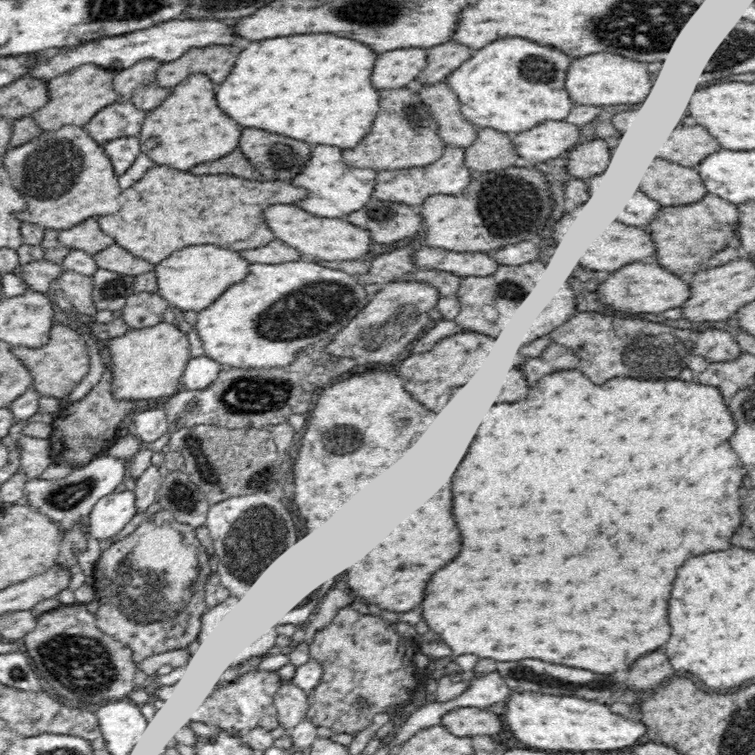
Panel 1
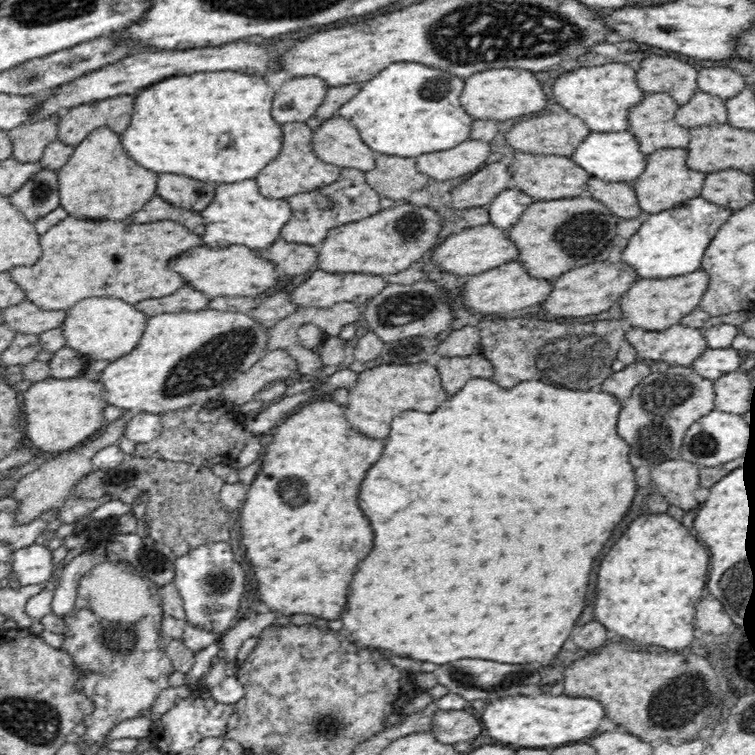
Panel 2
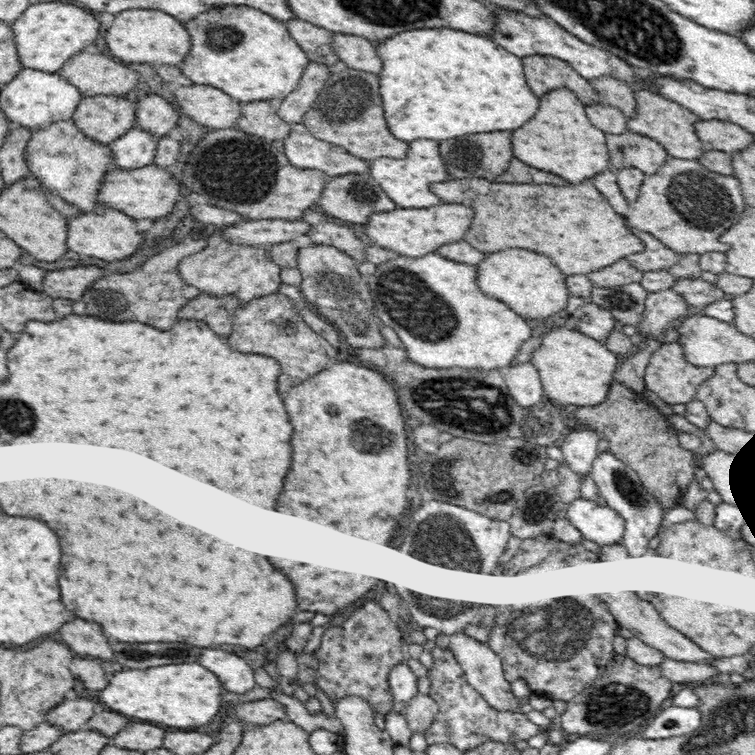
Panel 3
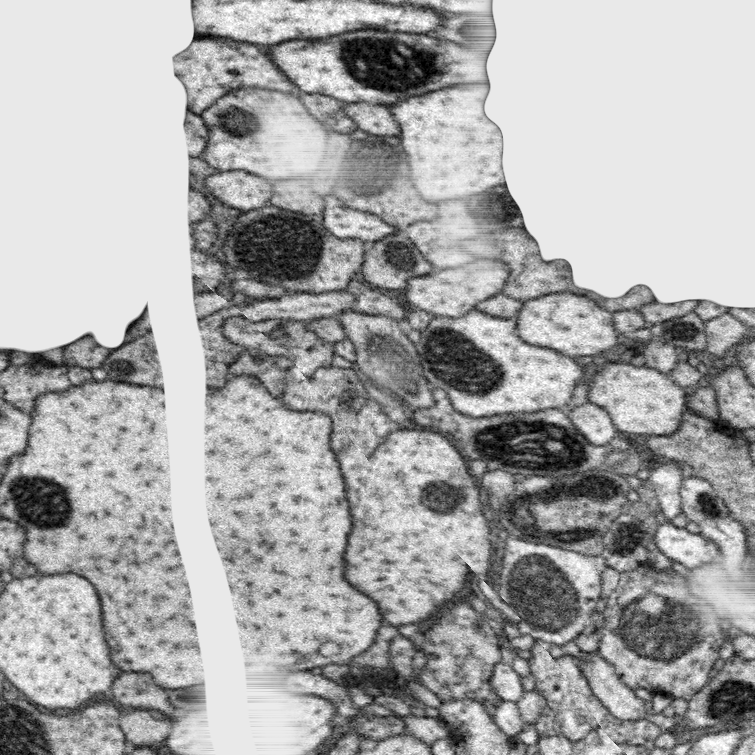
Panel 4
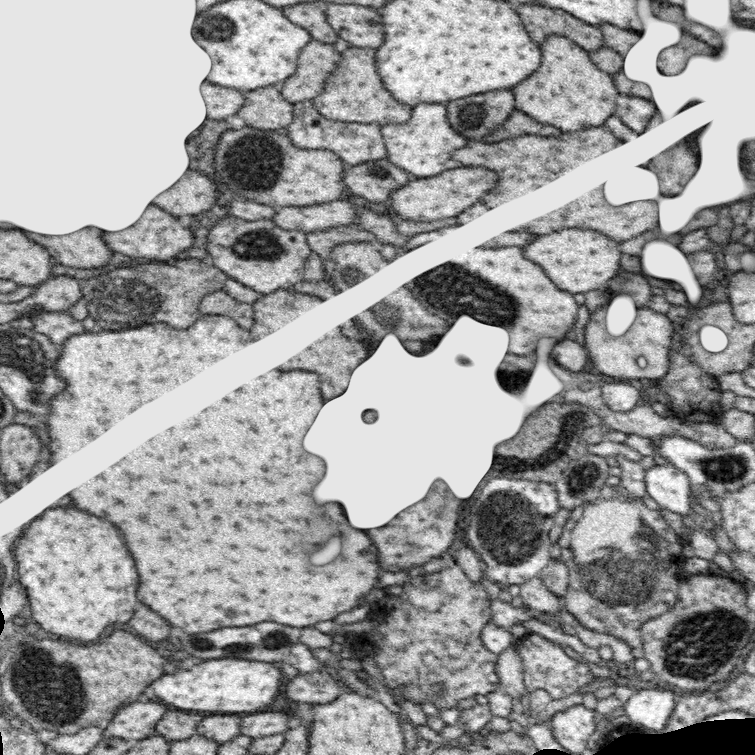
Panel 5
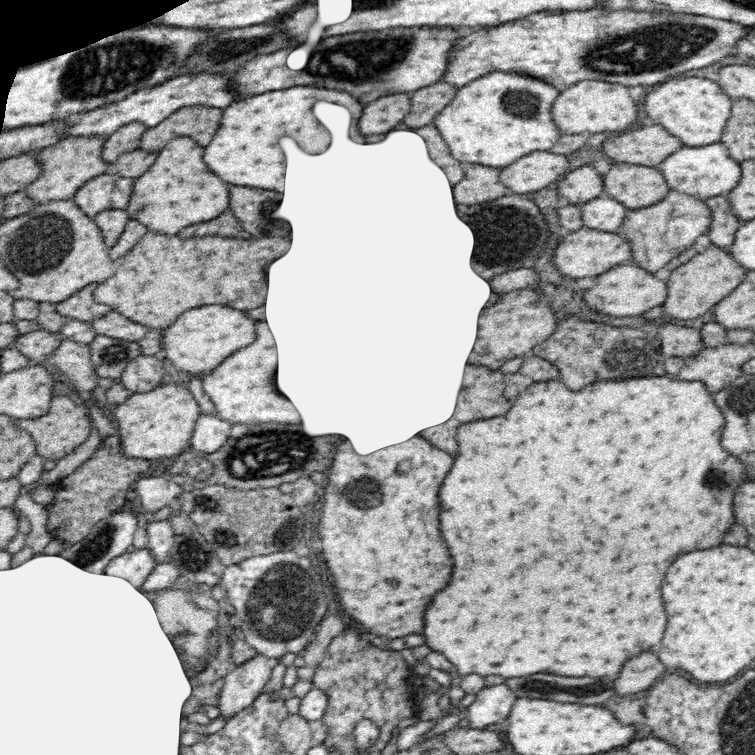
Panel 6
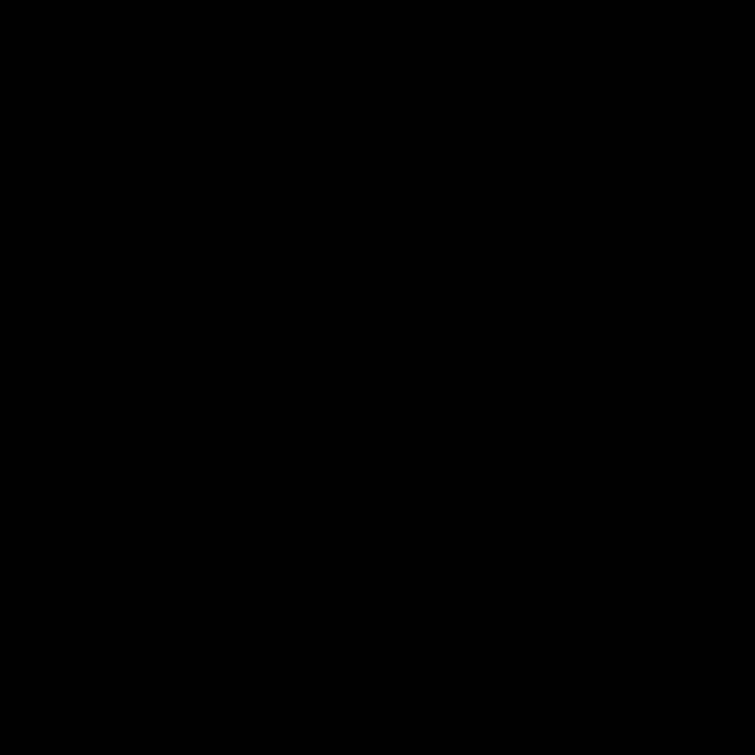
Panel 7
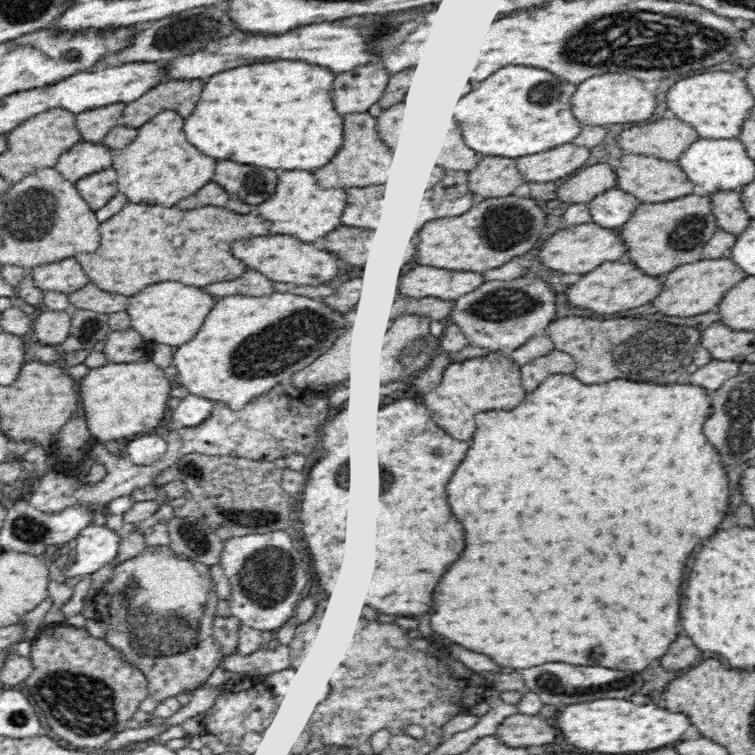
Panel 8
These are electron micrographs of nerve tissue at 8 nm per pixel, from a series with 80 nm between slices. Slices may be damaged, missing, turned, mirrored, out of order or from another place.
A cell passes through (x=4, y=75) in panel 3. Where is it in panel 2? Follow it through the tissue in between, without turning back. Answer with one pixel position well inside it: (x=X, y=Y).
(x=653, y=123)

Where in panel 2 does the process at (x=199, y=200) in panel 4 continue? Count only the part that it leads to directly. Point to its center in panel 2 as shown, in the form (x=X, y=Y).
(x=479, y=190)

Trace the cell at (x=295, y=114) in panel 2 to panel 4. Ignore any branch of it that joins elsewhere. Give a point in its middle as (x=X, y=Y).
(x=375, y=121)

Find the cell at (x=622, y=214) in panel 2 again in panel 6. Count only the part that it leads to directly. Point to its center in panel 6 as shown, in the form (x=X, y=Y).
(x=726, y=224)

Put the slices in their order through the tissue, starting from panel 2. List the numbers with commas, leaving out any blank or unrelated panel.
2, 8, 5, 1, 6, 3, 4

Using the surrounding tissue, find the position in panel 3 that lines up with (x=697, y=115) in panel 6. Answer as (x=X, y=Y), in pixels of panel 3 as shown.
(x=53, y=39)

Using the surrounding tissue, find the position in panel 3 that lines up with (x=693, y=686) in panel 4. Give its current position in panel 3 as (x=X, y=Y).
(x=577, y=687)

